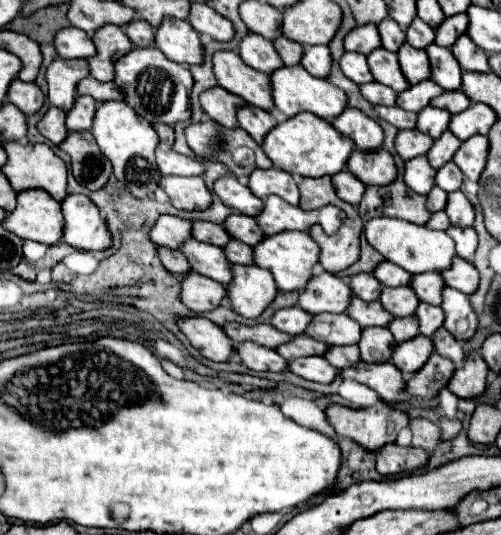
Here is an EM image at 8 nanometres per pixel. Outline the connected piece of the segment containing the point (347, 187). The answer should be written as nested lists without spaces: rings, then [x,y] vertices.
[[[346,170],[346,172],[338,172],[338,176],[332,176],[332,184],[334,184],[338,196],[340,196],[342,200],[346,200],[348,204],[352,204],[352,206],[358,206],[358,200],[362,198],[364,188],[366,188],[366,186],[364,186],[356,176],[352,176],[348,170]]]

